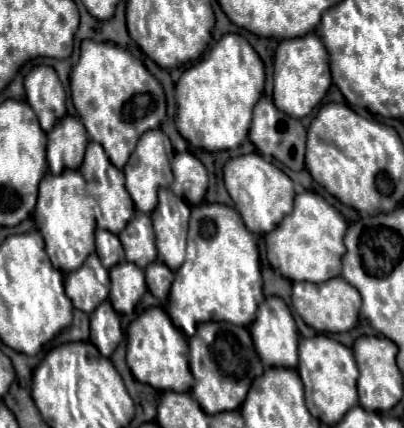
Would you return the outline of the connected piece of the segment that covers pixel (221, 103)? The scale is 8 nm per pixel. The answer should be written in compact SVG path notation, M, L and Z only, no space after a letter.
M223 35L209 55L183 71L175 85L176 127L193 147L208 152L237 149L247 137L251 113L265 85L264 65L241 35Z

